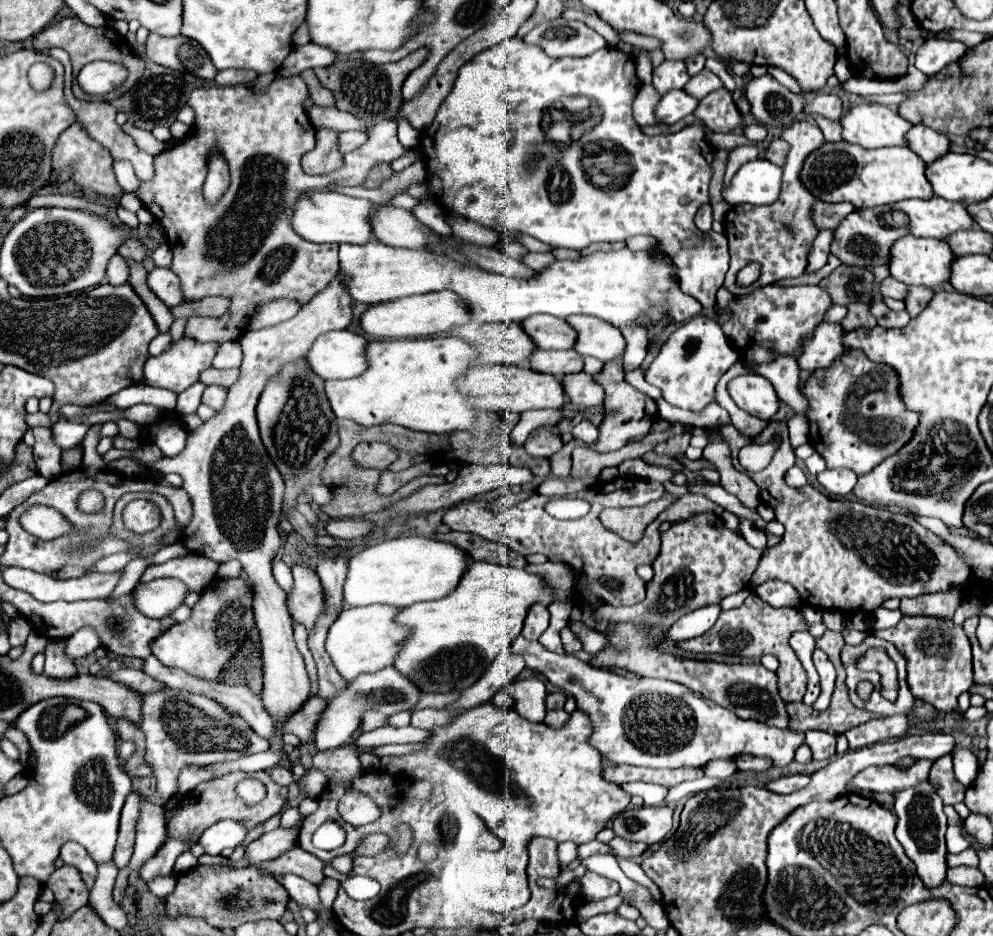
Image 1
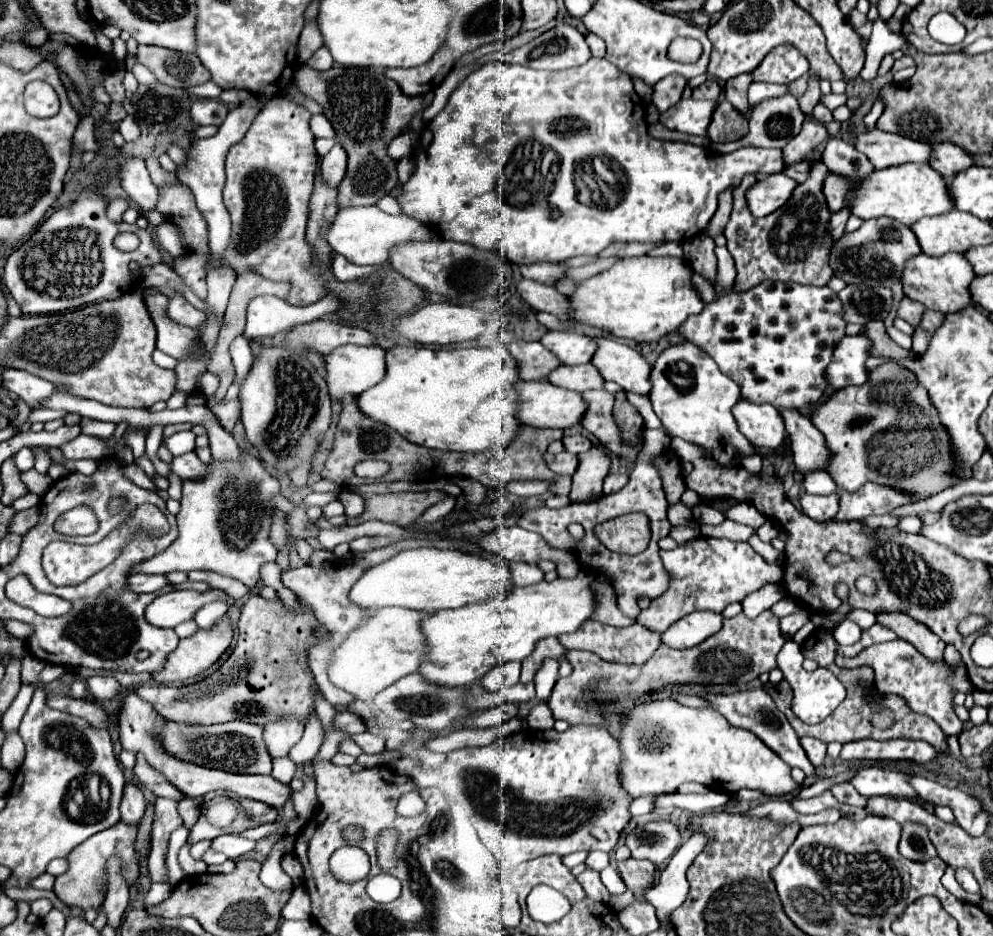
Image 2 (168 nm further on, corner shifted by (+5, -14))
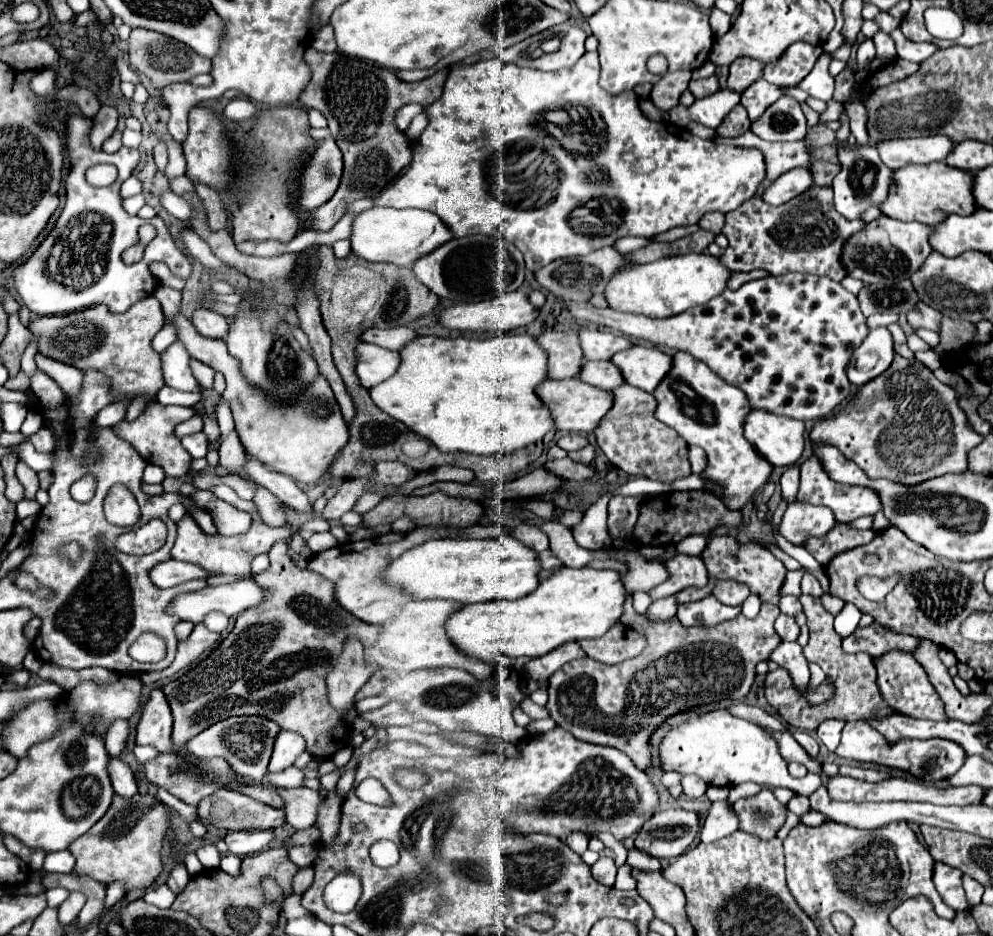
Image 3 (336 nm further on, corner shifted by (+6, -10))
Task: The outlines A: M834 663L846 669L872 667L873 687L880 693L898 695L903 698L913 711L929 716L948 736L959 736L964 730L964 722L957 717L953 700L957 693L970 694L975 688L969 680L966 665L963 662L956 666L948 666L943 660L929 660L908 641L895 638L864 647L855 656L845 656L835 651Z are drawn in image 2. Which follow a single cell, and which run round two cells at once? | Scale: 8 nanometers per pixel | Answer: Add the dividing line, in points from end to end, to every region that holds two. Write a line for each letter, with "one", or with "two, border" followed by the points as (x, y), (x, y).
A: one

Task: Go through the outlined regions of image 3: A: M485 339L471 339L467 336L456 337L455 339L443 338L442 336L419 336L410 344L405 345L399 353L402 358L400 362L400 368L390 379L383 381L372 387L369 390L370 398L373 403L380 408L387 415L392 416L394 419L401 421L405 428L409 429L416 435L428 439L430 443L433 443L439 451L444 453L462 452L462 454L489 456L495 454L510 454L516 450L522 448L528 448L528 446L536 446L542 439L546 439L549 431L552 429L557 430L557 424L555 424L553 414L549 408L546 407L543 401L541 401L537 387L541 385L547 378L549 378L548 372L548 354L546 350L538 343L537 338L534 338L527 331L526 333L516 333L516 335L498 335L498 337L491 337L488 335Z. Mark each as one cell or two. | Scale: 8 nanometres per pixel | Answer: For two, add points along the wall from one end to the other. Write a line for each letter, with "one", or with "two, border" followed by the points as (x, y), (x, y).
A: one

